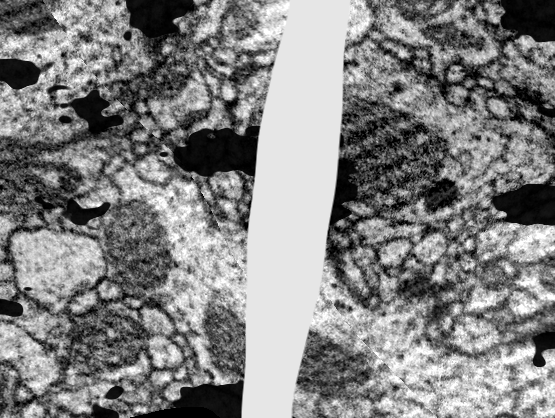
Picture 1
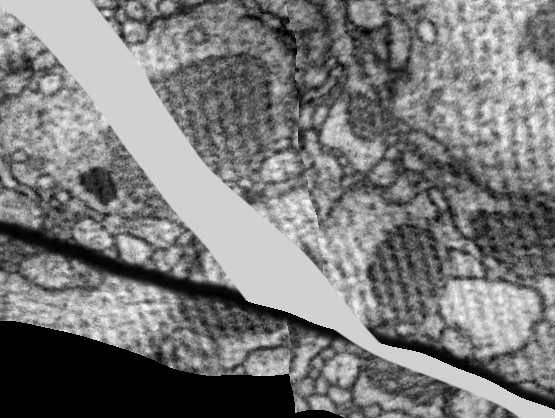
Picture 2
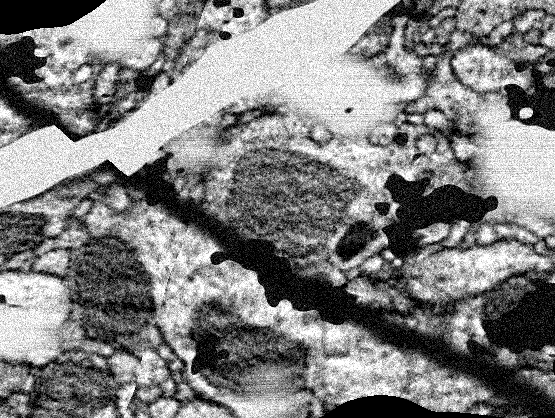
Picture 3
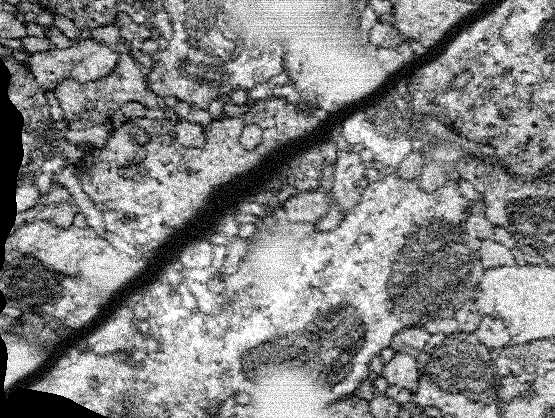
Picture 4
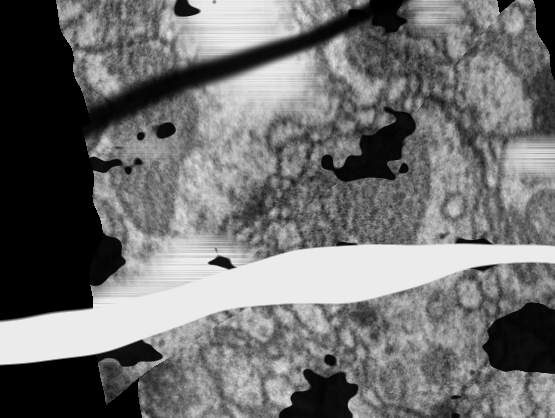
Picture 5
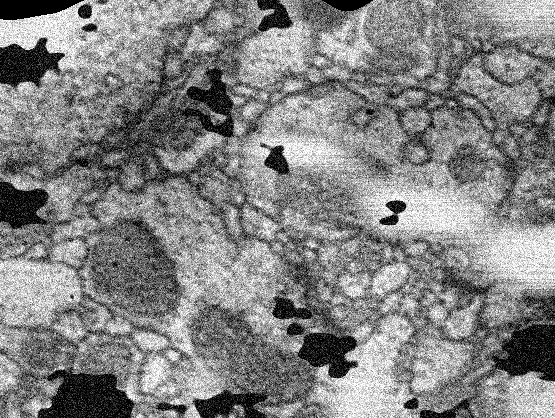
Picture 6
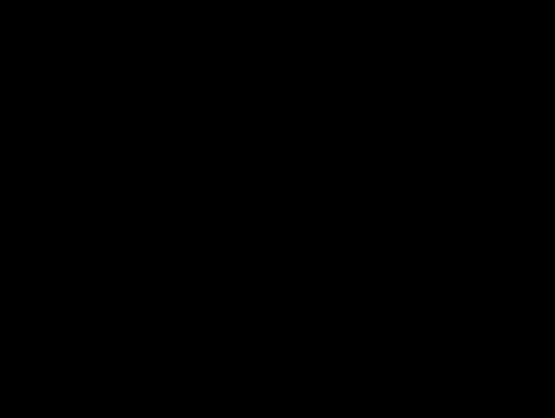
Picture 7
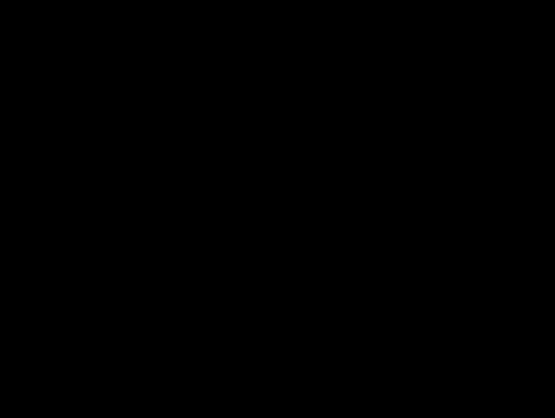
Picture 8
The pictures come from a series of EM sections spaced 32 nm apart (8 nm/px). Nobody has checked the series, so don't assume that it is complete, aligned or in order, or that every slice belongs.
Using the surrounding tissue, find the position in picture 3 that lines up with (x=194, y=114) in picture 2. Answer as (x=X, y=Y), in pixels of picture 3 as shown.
(x=303, y=203)

